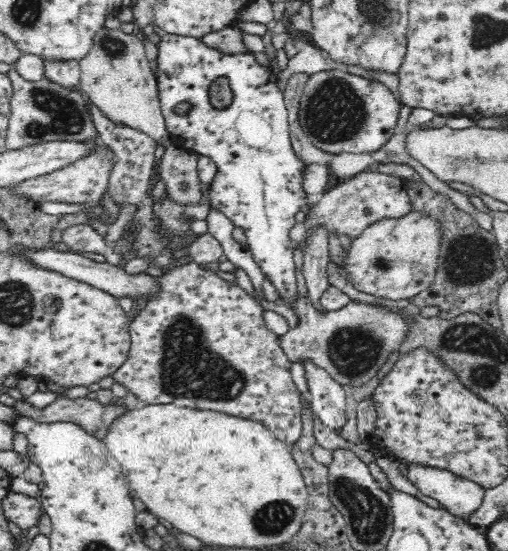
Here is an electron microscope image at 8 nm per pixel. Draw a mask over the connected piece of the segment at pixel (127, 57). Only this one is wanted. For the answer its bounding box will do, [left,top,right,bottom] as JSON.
[79,27,173,146]

